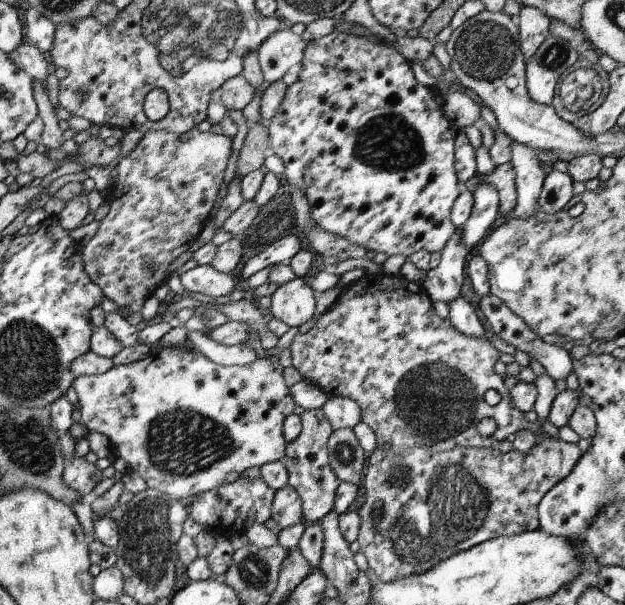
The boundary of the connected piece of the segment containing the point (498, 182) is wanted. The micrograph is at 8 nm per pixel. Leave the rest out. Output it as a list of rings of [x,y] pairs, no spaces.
[[[509,163],[497,165],[491,174],[472,176],[465,184],[472,193],[480,183],[487,183],[497,189],[500,197],[499,217],[501,220],[509,218],[517,202],[514,166]]]

